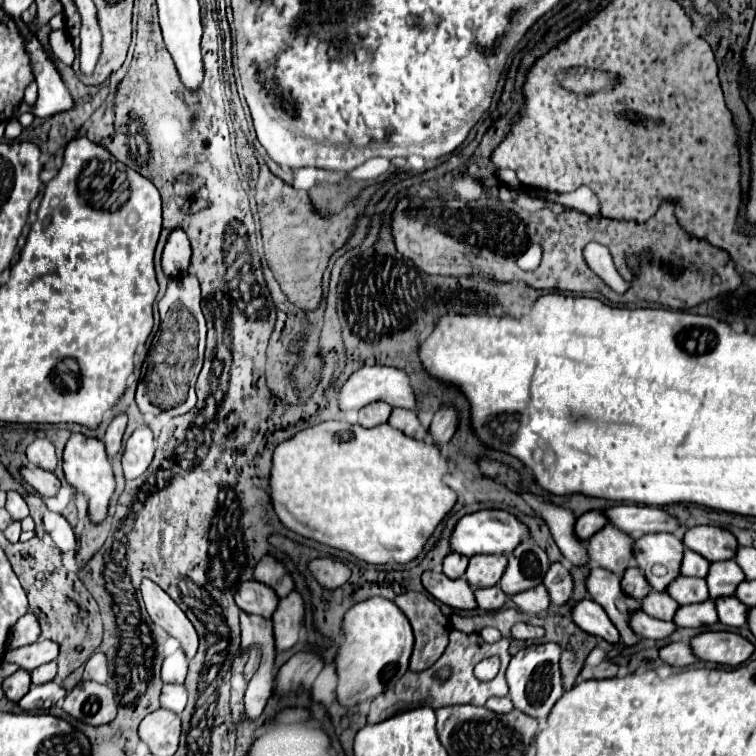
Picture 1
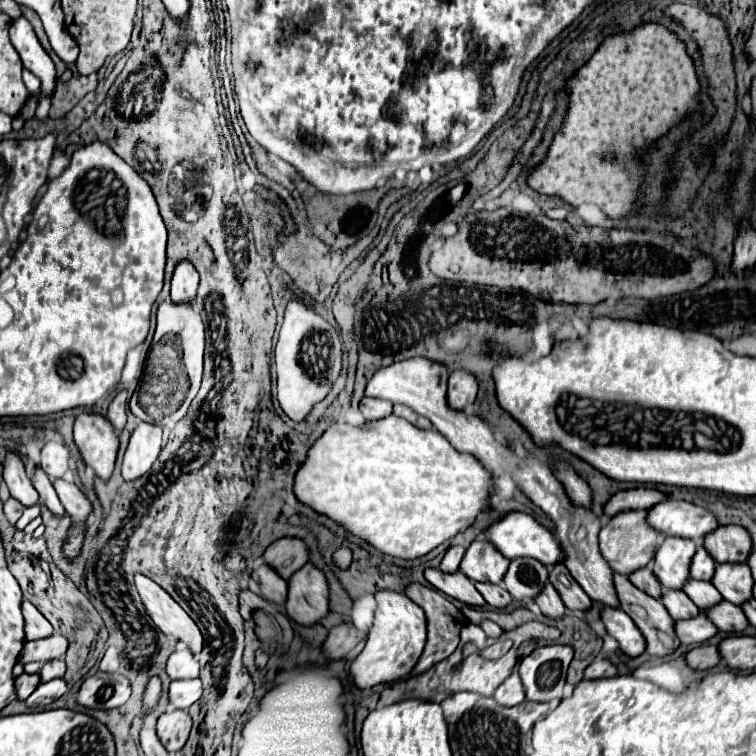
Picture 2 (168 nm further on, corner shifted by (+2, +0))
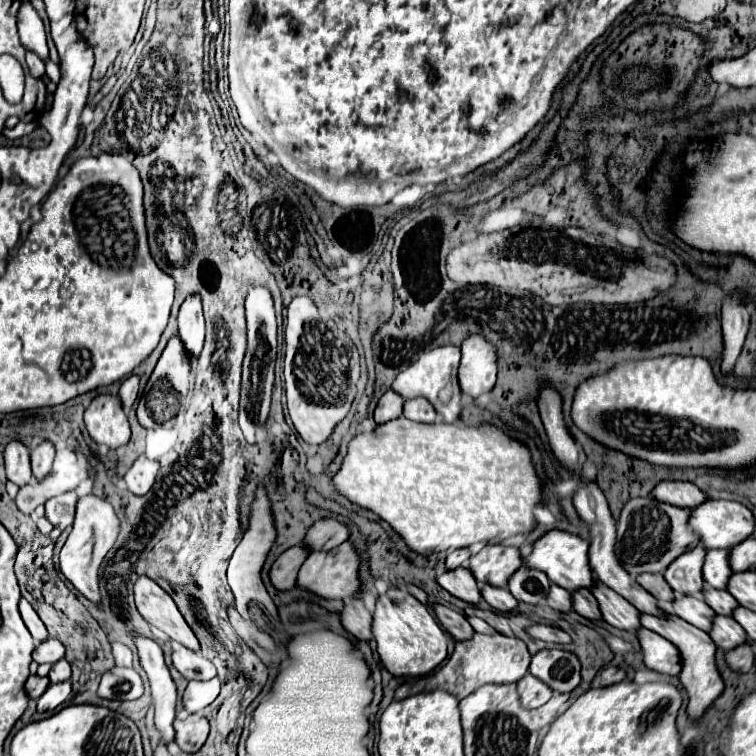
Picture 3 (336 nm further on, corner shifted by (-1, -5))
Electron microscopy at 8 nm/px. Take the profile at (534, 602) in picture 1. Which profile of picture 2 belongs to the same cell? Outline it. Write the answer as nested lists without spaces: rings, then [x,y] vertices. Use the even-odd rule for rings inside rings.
[[[548,583],[542,593],[534,599],[536,605],[540,607],[540,611],[546,615],[546,617],[552,617],[552,619],[560,619],[564,613],[566,613],[566,607],[558,595],[558,591],[554,589],[552,583]]]

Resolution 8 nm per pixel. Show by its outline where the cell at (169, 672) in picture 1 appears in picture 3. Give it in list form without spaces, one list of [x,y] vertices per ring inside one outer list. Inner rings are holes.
[[[193,650],[173,652],[173,666],[185,680],[209,680],[217,674],[215,666],[205,656]]]

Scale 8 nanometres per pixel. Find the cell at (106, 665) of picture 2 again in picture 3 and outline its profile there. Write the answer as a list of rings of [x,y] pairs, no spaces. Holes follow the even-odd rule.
[[[113,644],[113,654],[115,654],[115,664],[117,666],[131,666],[131,650],[121,646],[121,644]]]

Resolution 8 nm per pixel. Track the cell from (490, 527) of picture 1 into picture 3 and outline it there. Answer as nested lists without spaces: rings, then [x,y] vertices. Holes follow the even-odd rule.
[[[549,530],[531,544],[531,552],[527,556],[523,556],[523,564],[545,572],[551,582],[573,592],[577,588],[589,588],[593,584],[593,572],[589,566],[587,548],[589,548],[587,540],[583,540],[575,534],[561,532],[561,530]]]

